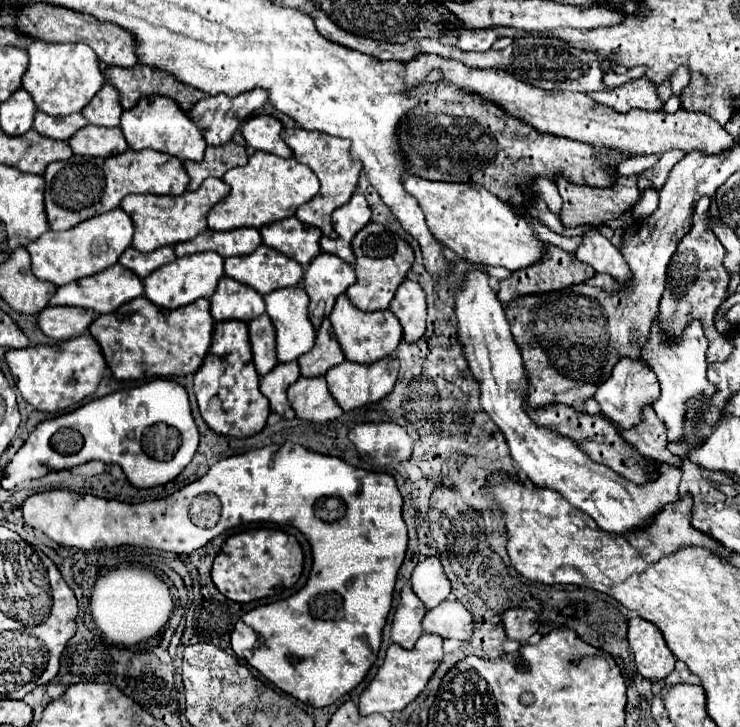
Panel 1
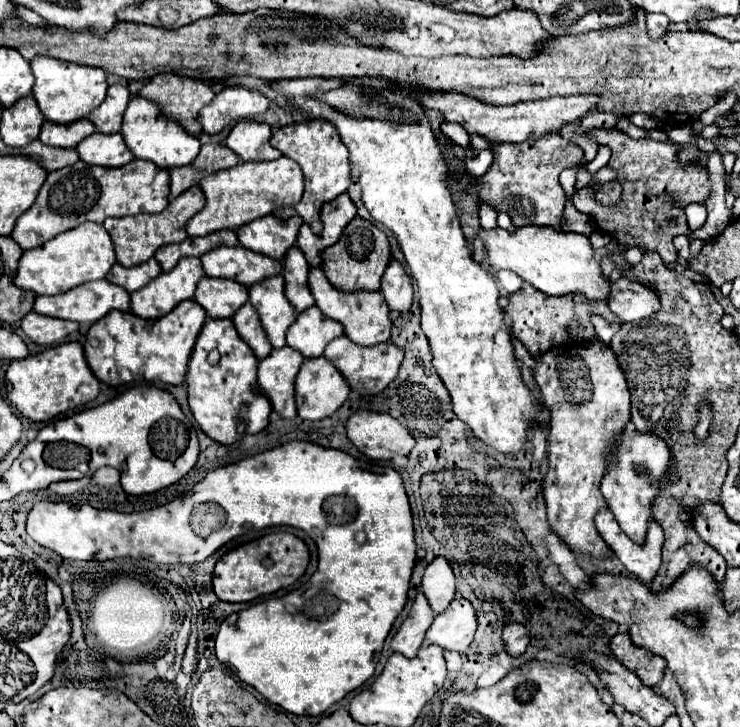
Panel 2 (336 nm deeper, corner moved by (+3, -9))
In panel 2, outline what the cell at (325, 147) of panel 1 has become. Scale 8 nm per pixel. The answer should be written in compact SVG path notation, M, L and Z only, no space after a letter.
M304 120L304 122L294 122L288 126L278 128L272 138L270 144L274 148L278 148L286 158L296 160L304 172L304 180L306 180L306 188L304 188L304 196L298 204L294 206L286 206L286 208L278 208L276 216L282 218L290 218L290 216L300 216L314 234L320 234L322 222L320 222L320 208L322 204L334 200L336 196L340 196L342 192L346 192L346 188L350 186L350 174L348 174L348 150L344 148L336 128L326 122L326 120Z

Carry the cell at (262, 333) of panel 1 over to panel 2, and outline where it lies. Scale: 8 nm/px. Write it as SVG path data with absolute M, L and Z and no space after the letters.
M246 302L234 316L232 322L236 324L236 330L240 332L240 336L248 342L248 346L254 350L258 360L264 360L270 352L272 352L272 344L266 338L266 332L262 328L260 316L256 312L256 308Z

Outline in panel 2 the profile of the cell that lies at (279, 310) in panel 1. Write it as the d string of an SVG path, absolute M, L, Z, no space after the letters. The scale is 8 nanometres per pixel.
M280 274L268 276L248 288L250 304L256 306L262 326L274 348L286 346L286 330L296 320L298 312L284 296L284 280Z

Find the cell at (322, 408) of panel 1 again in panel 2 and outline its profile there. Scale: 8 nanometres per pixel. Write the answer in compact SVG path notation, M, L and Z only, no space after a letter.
M324 356L304 360L296 376L298 416L304 420L322 420L332 416L350 394L346 378Z

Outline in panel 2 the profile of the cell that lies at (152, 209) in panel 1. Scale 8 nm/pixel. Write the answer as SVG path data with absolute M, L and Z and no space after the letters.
M192 186L186 192L182 192L178 198L174 198L164 212L160 214L136 214L136 216L122 216L122 218L108 218L104 220L104 228L106 232L112 236L114 242L114 252L116 252L116 260L130 268L136 264L142 264L146 260L150 260L154 256L154 252L160 246L166 244L174 244L174 242L182 242L186 240L186 222L188 218L192 218L196 212L200 212L200 208L204 206L204 194L200 190L200 186Z

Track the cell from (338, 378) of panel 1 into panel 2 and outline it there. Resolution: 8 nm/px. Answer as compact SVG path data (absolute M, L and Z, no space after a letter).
M342 334L340 338L332 340L326 346L324 356L344 374L344 378L348 380L352 390L360 392L362 396L372 396L372 394L382 392L396 378L400 362L404 358L404 350L392 342L384 342L384 344L376 344L376 346L358 346L346 334Z

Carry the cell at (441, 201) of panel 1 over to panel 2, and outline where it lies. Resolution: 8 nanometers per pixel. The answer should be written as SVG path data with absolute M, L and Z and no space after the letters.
M524 226L514 234L502 228L480 230L476 236L474 260L488 264L494 270L506 268L518 272L524 282L548 296L584 294L588 300L606 300L610 294L610 278L602 274L594 260L592 244L588 244L586 236L576 232L558 232L548 226Z

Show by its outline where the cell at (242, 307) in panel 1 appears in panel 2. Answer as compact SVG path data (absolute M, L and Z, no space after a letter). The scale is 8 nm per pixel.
M204 276L196 286L194 300L210 318L232 318L234 312L248 302L248 288L234 280Z

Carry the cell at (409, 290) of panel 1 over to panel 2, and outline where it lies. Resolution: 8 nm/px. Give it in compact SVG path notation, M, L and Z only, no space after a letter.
M394 258L390 260L390 264L382 276L382 288L380 290L382 290L390 310L406 312L412 306L412 296L414 296L412 278L404 270L404 266Z

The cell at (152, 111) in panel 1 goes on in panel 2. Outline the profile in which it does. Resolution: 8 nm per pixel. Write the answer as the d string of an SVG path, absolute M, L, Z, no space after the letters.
M142 96L130 98L130 104L124 112L124 122L122 122L120 134L124 136L126 146L132 150L132 154L136 158L152 160L156 166L166 168L166 170L174 168L174 166L186 166L190 160L194 160L198 156L198 150L200 150L198 138L184 132L184 128L176 120L168 118L156 102L146 100Z

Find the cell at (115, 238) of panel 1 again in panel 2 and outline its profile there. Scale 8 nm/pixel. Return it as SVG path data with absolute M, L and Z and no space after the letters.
M82 224L76 226L64 234L54 236L52 240L44 242L40 248L26 250L20 258L18 272L14 278L14 284L24 290L32 290L34 294L60 294L70 288L76 288L78 284L90 282L90 280L102 280L112 264L114 258L114 244L104 232L102 224Z

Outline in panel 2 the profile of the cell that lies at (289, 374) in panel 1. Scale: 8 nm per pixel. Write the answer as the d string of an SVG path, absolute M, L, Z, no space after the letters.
M290 346L276 348L260 362L258 368L258 384L272 402L272 408L282 418L296 416L296 400L294 400L294 380L300 370L304 356Z

